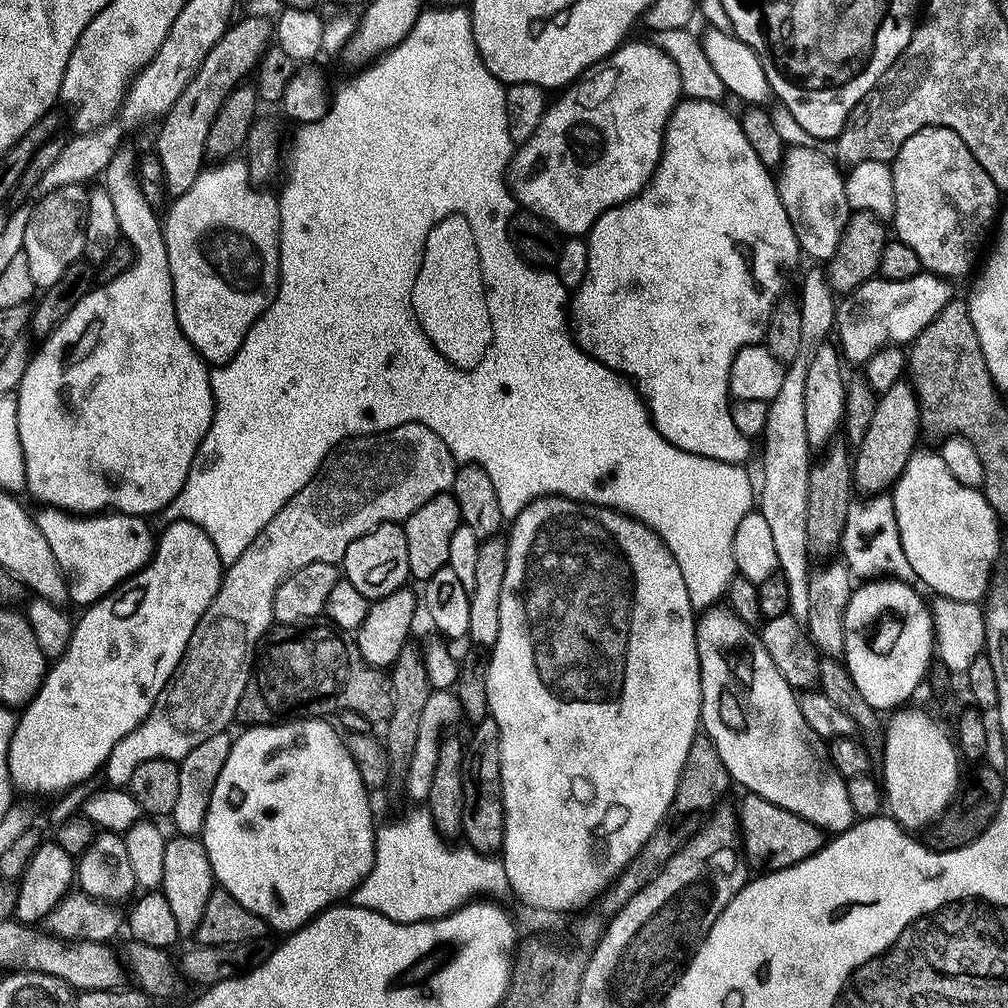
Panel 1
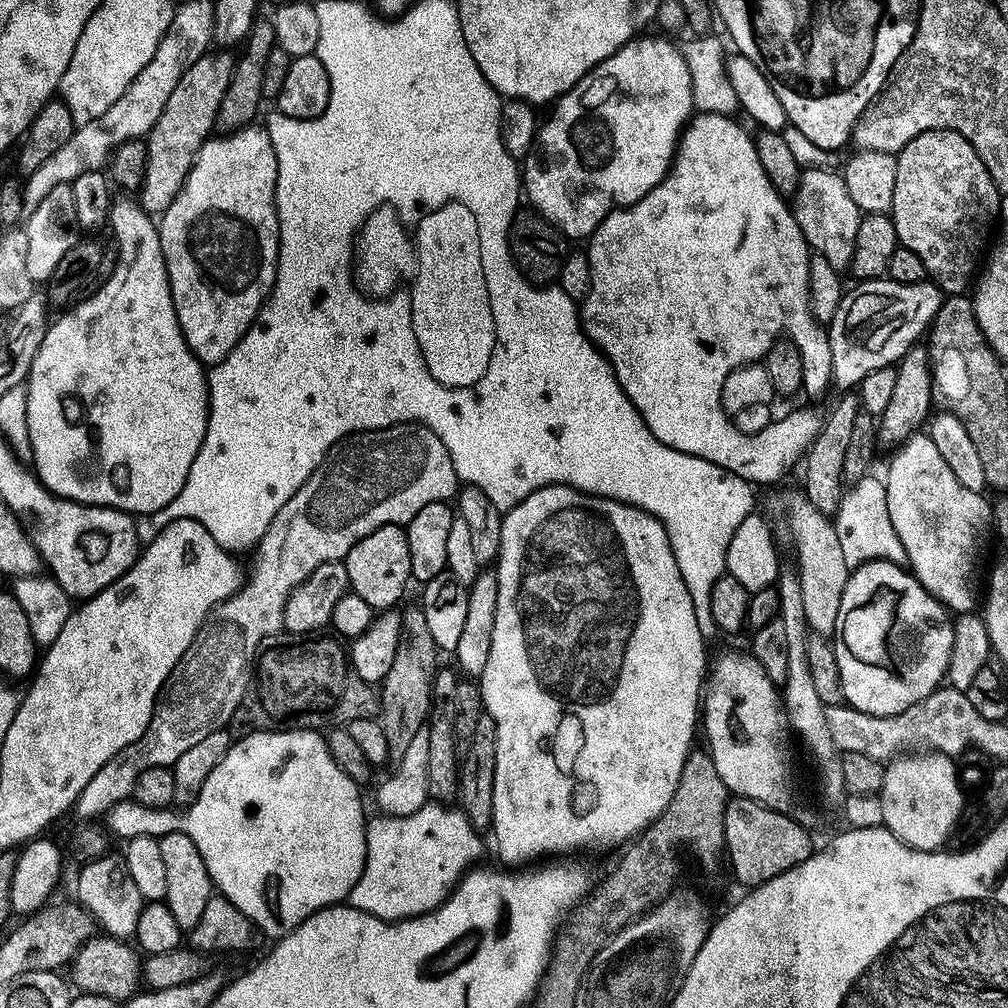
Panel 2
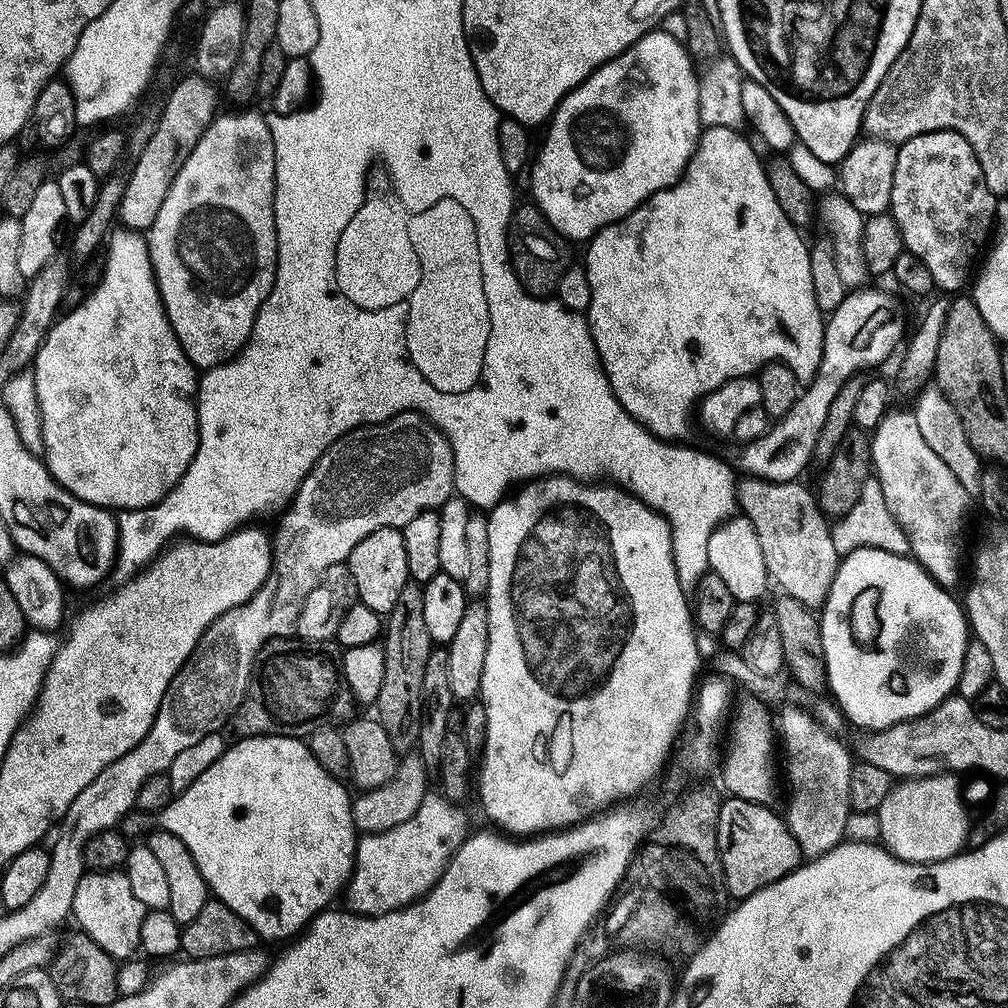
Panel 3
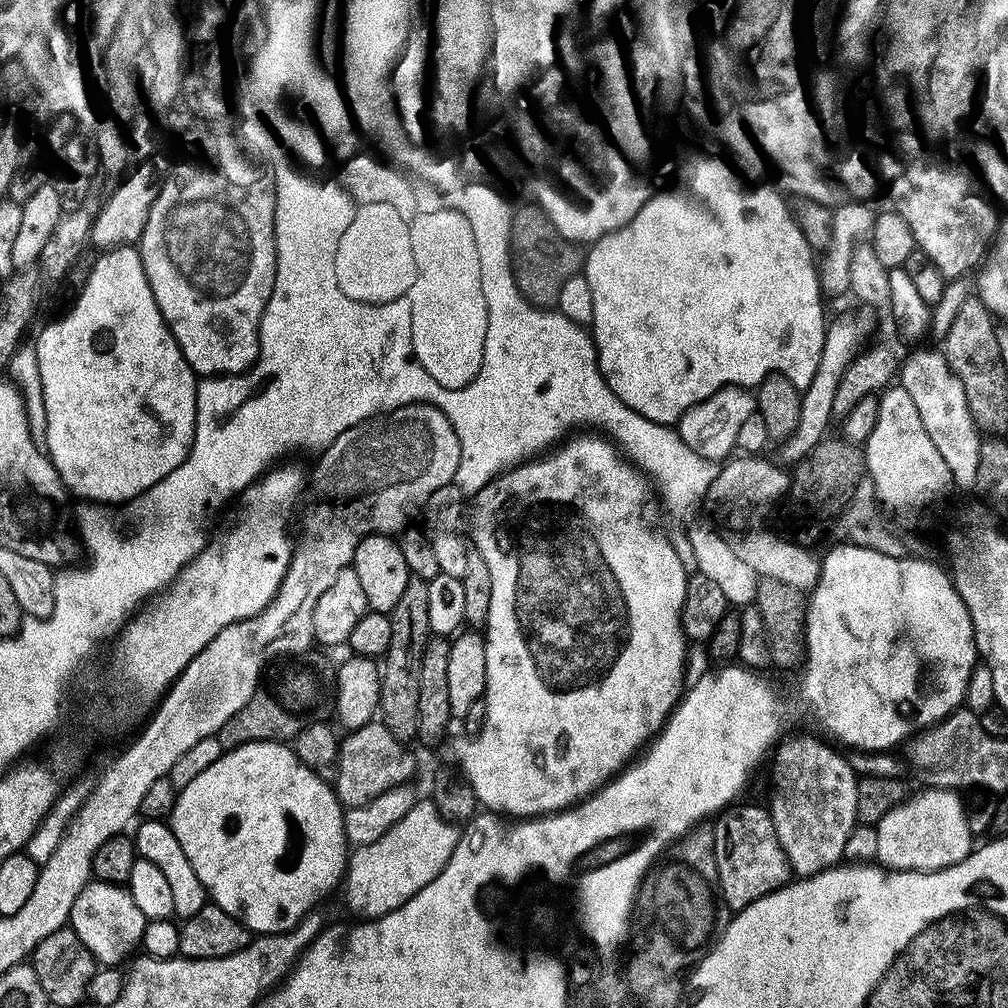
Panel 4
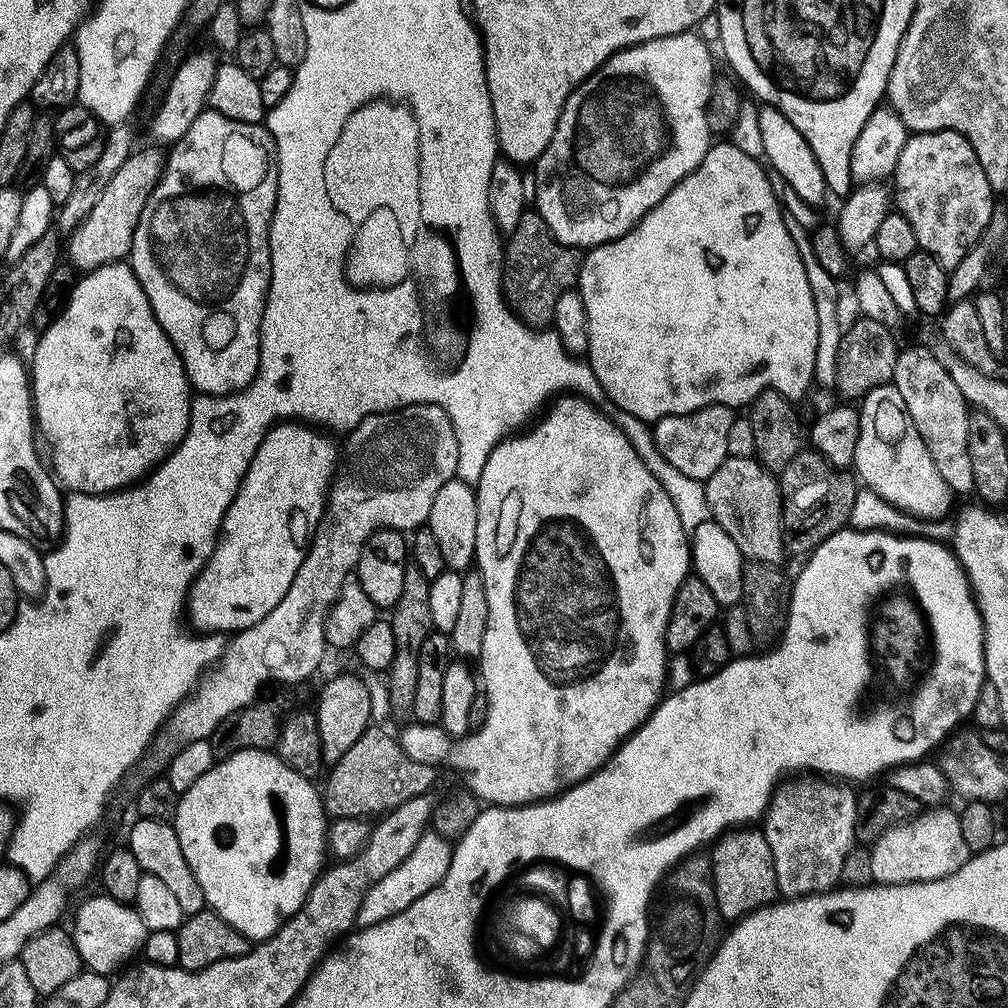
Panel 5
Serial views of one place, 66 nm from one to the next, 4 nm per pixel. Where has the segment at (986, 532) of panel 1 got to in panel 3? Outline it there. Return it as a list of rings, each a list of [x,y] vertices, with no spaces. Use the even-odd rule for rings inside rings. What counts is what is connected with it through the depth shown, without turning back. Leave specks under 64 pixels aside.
[[[888,410],[870,436],[874,476],[879,480],[889,513],[900,524],[911,548],[910,555],[940,583],[943,588],[955,589],[960,580],[960,531],[964,528],[964,515],[968,512],[970,493],[962,490],[962,482],[950,474],[950,466],[930,450],[922,430],[918,430],[915,411]]]

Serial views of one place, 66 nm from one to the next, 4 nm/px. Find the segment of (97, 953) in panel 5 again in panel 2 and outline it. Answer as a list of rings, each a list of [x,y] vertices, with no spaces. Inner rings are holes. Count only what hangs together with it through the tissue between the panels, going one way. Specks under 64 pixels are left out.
[[[109,854],[94,862],[83,865],[76,876],[75,899],[93,918],[107,935],[127,941],[135,937],[138,914],[144,909],[146,901],[138,894],[138,886],[130,879],[123,855]]]

